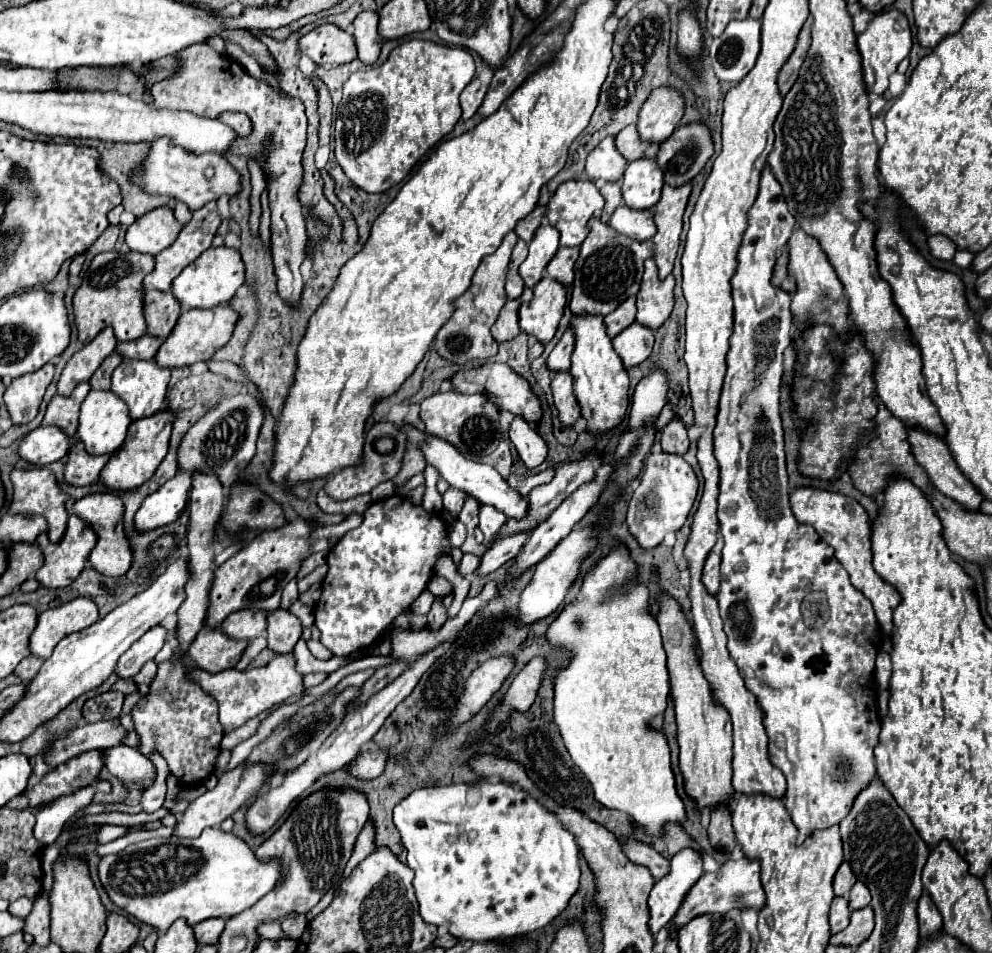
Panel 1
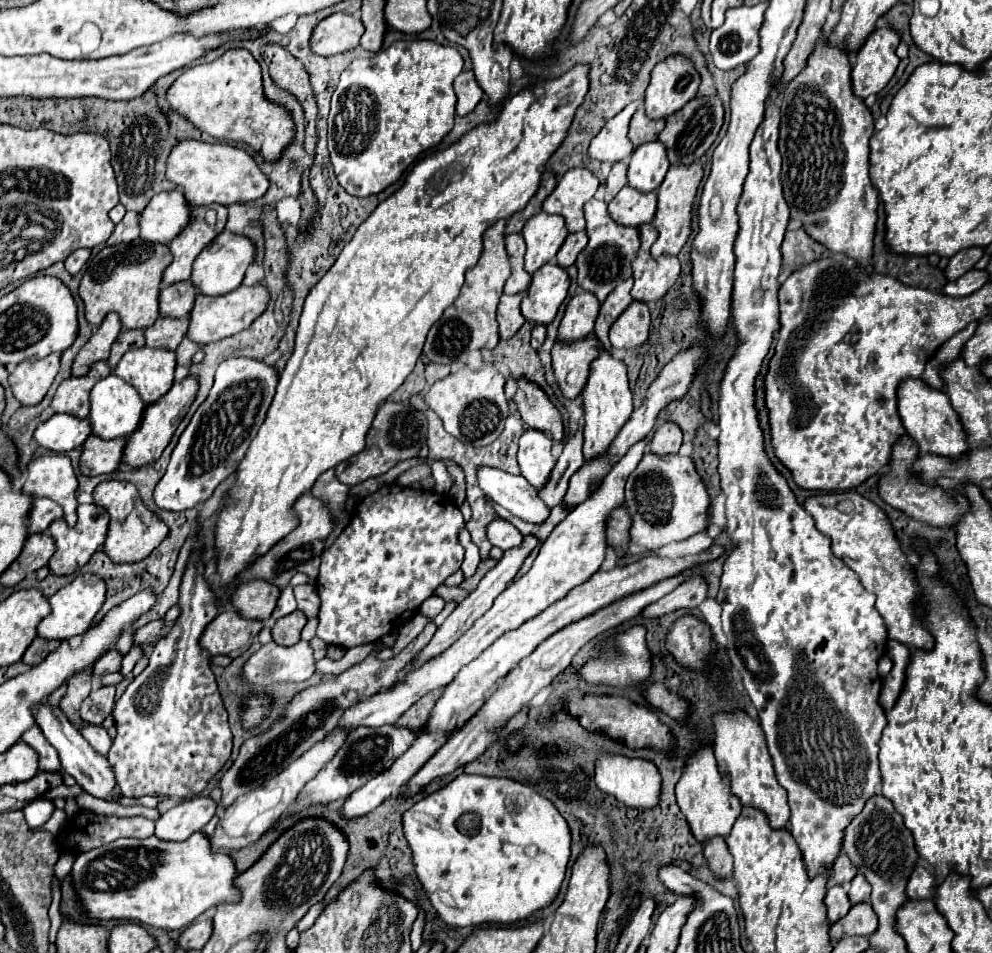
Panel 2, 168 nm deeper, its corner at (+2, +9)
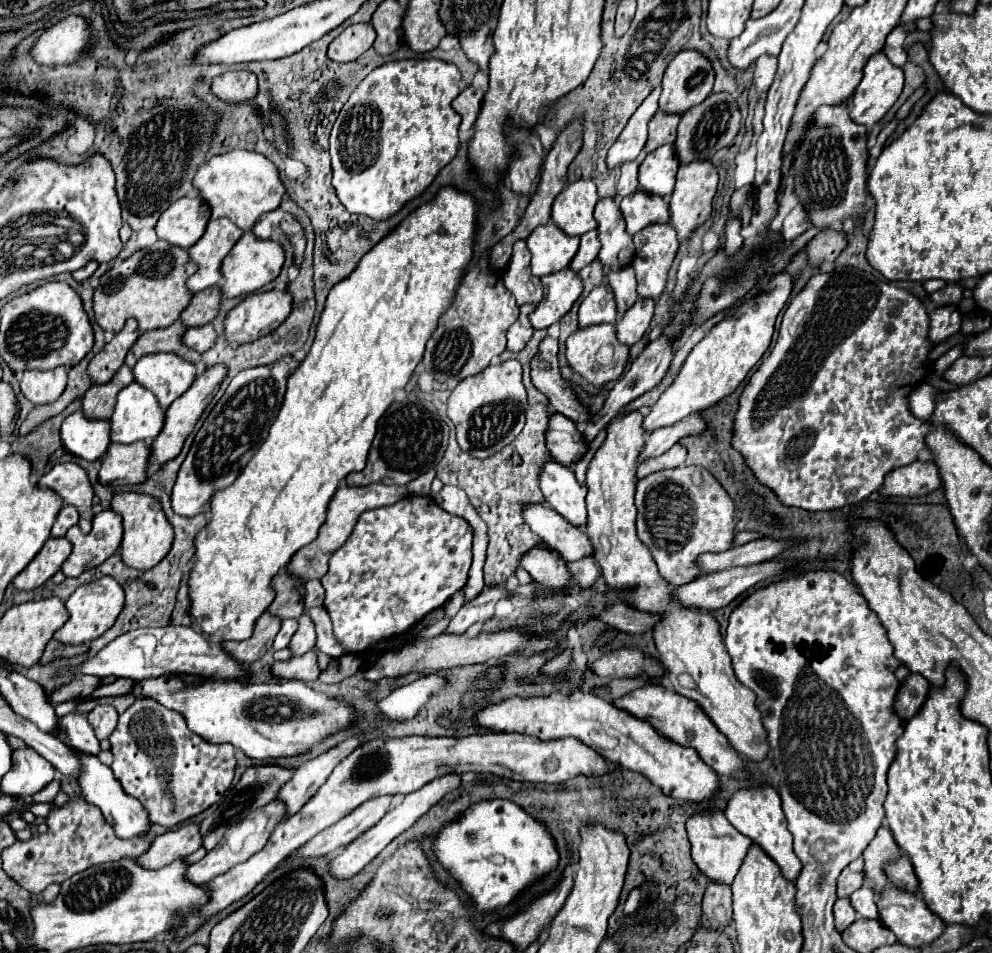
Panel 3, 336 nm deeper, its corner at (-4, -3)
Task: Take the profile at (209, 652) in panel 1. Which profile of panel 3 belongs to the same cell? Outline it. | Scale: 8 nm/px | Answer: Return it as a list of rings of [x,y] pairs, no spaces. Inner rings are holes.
[[[264,612],[254,624],[250,640],[222,642],[222,648],[226,648],[226,652],[230,652],[230,656],[234,656],[234,660],[238,660],[240,664],[250,664],[260,660],[272,648],[278,630],[280,630],[280,620]]]

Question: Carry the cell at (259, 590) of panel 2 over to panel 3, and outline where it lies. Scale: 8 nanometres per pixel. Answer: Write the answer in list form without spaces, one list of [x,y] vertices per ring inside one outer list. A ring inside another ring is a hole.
[[[278,572],[278,576],[272,580],[272,588],[276,592],[274,602],[270,604],[268,612],[280,620],[284,618],[298,618],[304,610],[302,602],[302,580],[294,578],[288,572]]]

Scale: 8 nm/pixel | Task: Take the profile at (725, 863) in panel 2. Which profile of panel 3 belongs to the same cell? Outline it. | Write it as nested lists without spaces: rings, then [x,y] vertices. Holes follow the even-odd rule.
[[[708,882],[702,912],[708,916],[714,928],[724,928],[732,920],[732,892],[728,884]]]

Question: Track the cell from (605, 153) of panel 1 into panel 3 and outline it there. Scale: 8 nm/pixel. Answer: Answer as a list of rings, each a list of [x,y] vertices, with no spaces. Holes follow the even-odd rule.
[[[660,86],[654,88],[652,94],[632,114],[626,128],[622,130],[618,140],[612,144],[612,148],[608,150],[608,156],[606,156],[608,168],[616,168],[616,166],[622,166],[622,164],[638,158],[640,150],[646,144],[646,124],[658,110],[658,96],[660,96]]]

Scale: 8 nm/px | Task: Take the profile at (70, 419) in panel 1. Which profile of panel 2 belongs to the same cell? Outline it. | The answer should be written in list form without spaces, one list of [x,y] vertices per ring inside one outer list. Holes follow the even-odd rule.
[[[96,362],[86,376],[80,376],[80,378],[72,376],[64,380],[58,386],[56,396],[52,400],[54,412],[68,412],[78,418],[86,418],[90,414],[90,390],[98,380],[110,374],[112,374],[112,368],[106,362]]]

